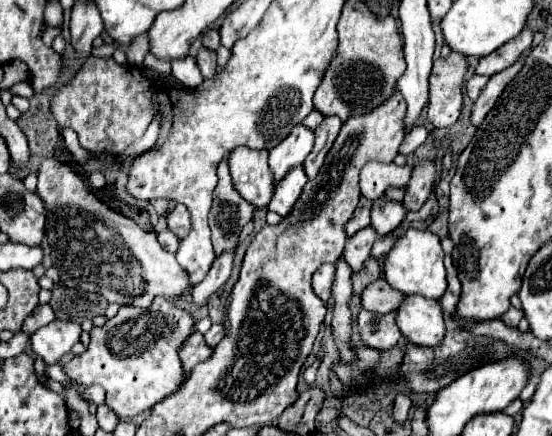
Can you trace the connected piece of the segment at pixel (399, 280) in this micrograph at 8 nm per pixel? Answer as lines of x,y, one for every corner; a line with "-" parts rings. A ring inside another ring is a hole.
409,230
403,238
395,242
391,252
385,256
385,278
395,290
403,292
405,296
421,294
425,298
439,300
447,290
443,250
439,238
429,230

